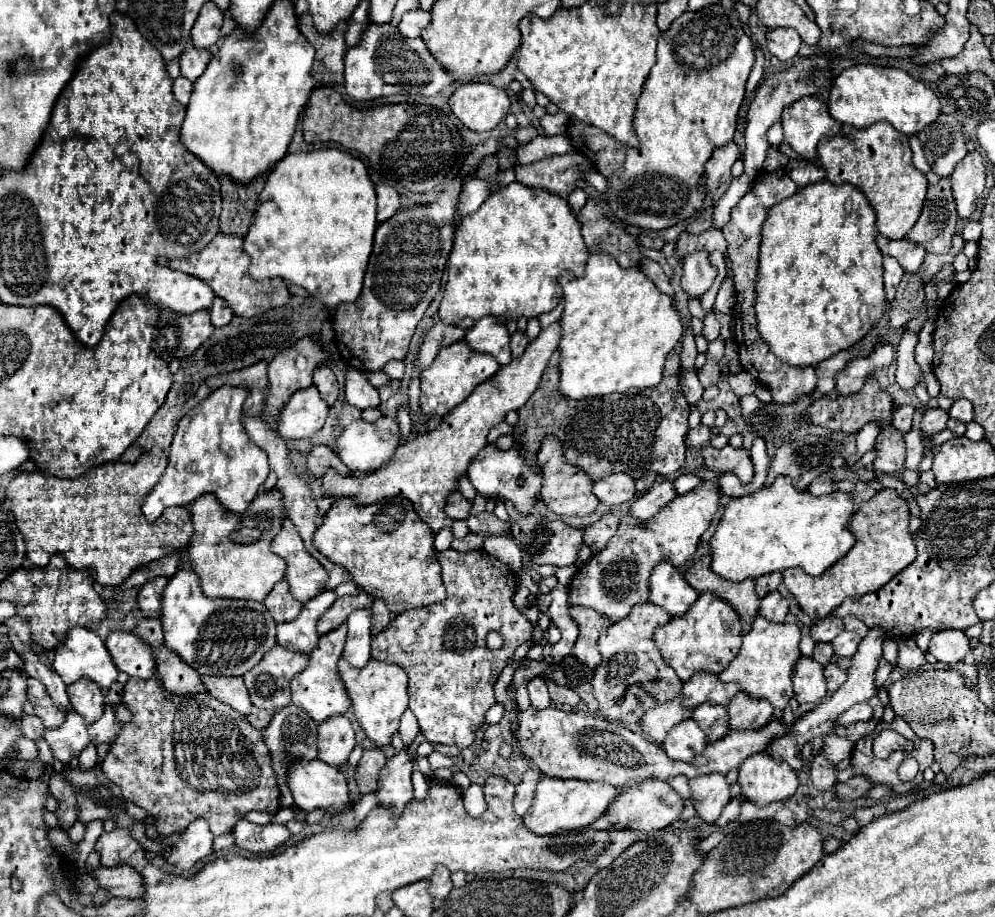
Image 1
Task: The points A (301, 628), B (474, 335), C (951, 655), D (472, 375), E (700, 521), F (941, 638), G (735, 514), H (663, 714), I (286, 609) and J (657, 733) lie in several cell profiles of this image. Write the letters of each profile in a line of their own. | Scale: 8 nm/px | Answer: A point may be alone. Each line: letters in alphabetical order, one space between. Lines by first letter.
A
B
C F
D
E
G
H J
I

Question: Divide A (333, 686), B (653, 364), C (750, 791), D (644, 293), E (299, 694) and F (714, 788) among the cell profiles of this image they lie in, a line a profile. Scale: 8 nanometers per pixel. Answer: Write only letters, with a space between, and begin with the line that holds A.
A E
B D
C
F

